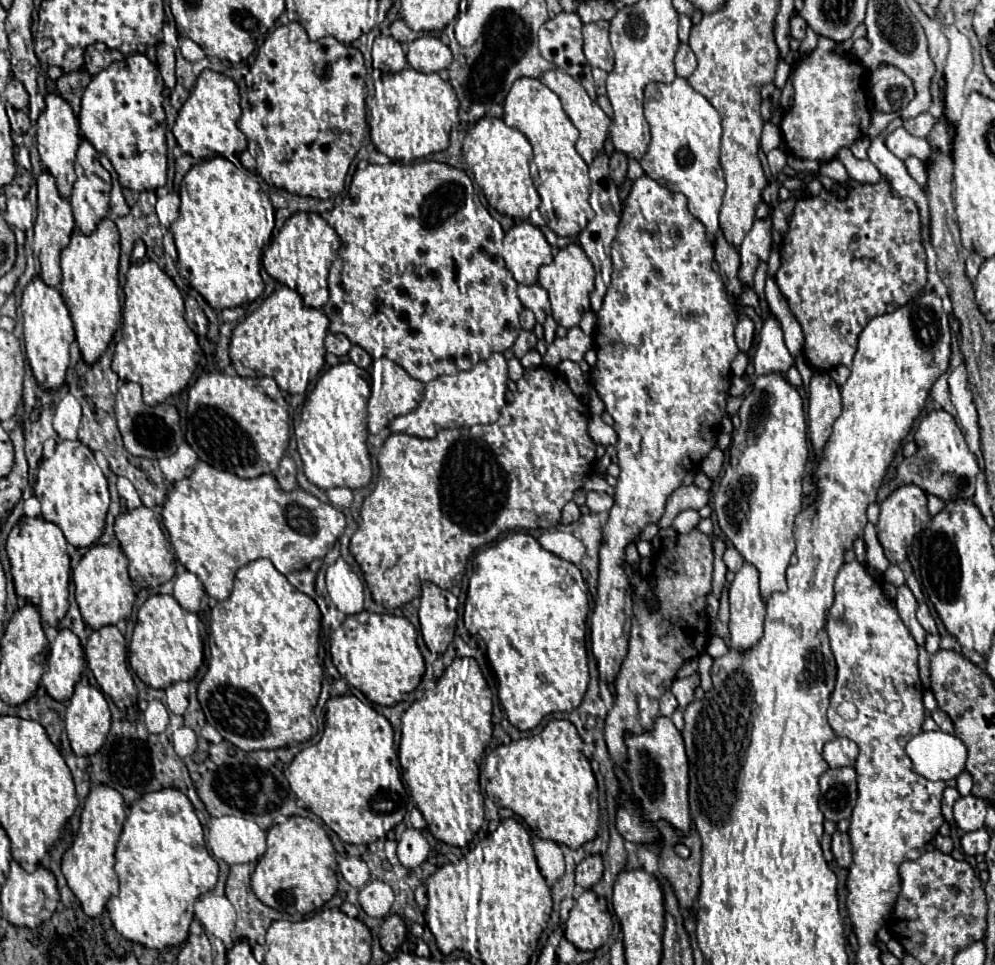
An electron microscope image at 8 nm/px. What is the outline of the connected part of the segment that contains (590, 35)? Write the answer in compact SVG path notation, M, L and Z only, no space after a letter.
M597 21L583 25L585 39L585 57L589 65L603 71L613 69L613 49L609 43L609 21Z

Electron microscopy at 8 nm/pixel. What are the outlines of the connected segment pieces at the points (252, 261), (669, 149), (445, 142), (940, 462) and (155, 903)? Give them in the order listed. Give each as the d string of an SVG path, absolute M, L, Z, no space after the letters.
M213 157L193 165L189 173L183 177L179 189L179 219L169 227L177 245L179 274L195 291L203 295L203 299L215 311L251 303L263 293L263 279L259 275L261 255L263 247L269 244L275 228L275 208L268 194L261 188L260 179L243 166L248 175L235 166L237 165L233 161L227 161L223 157Z
M677 77L671 85L657 83L655 87L657 89L645 97L645 117L651 127L651 143L647 155L641 159L641 167L661 187L669 187L669 191L687 197L689 213L705 225L707 239L715 243L719 231L719 209L725 195L725 179L719 163L721 117L683 77Z
M405 67L399 73L385 73L374 82L372 105L369 104L368 126L370 138L377 151L385 153L393 161L411 163L423 157L429 157L435 151L445 151L449 147L449 133L454 123L459 122L459 101L453 87L443 81L437 73L421 73L411 67Z
M935 409L927 413L917 431L915 431L915 443L917 443L917 453L913 457L907 457L899 469L897 475L889 483L884 484L877 493L877 503L882 503L897 487L915 483L923 491L941 497L945 503L957 501L963 497L963 501L971 501L975 489L973 481L975 475L979 473L979 465L975 461L975 455L969 451L967 441L957 427L953 415L949 415L943 409Z
M165 787L145 793L129 807L117 851L115 871L119 875L119 895L107 903L113 927L129 941L149 949L169 949L189 935L193 903L217 883L219 867L205 847L203 827L185 793Z

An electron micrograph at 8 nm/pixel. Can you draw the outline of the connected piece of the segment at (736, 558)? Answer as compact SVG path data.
M727 547L727 549L725 549L725 553L723 553L723 561L725 561L727 569L733 571L733 573L737 573L737 571L743 567L743 559L741 559L739 551L735 551L735 547Z

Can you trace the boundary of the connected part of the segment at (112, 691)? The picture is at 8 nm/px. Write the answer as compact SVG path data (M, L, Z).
M105 625L105 627L91 633L91 637L85 645L85 657L87 657L89 669L93 671L93 675L97 679L97 685L101 687L101 691L105 695L109 695L113 699L113 703L119 709L127 709L127 707L137 703L137 689L135 689L133 675L131 675L129 665L127 665L125 637L121 635L121 631L115 625Z

